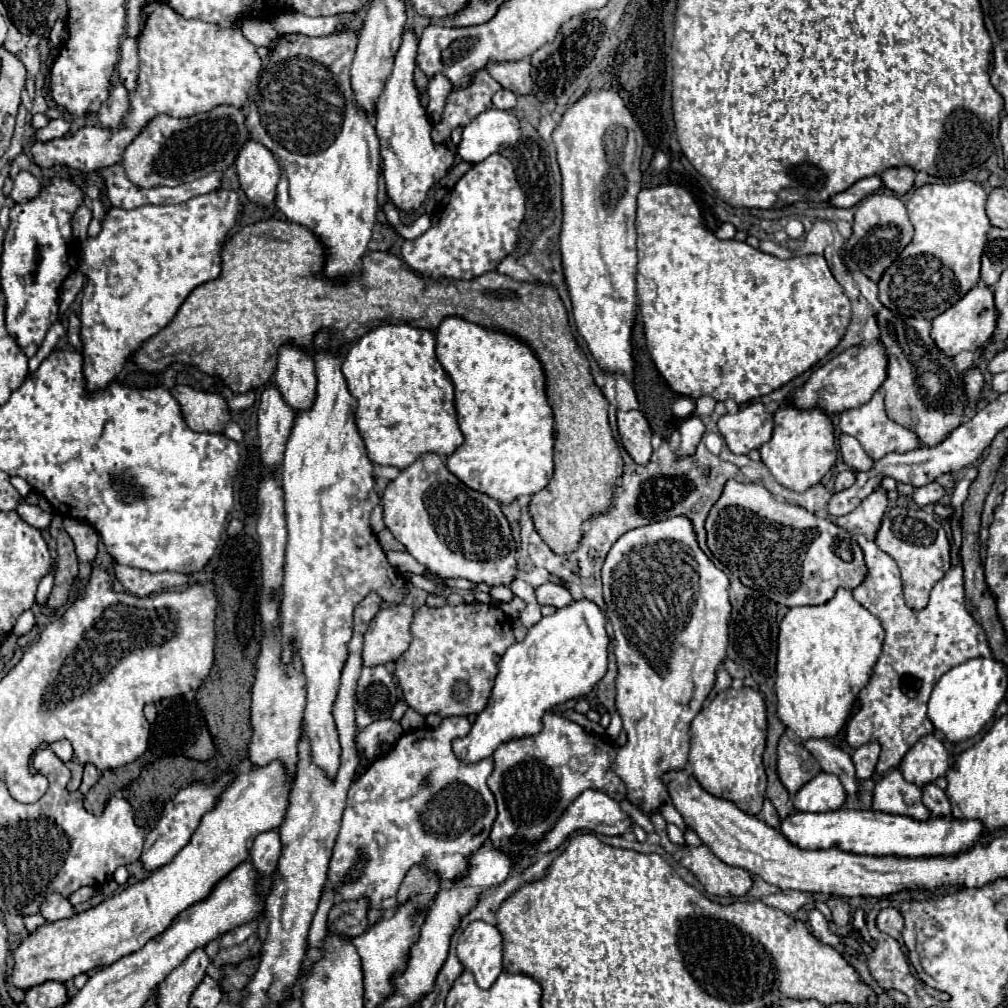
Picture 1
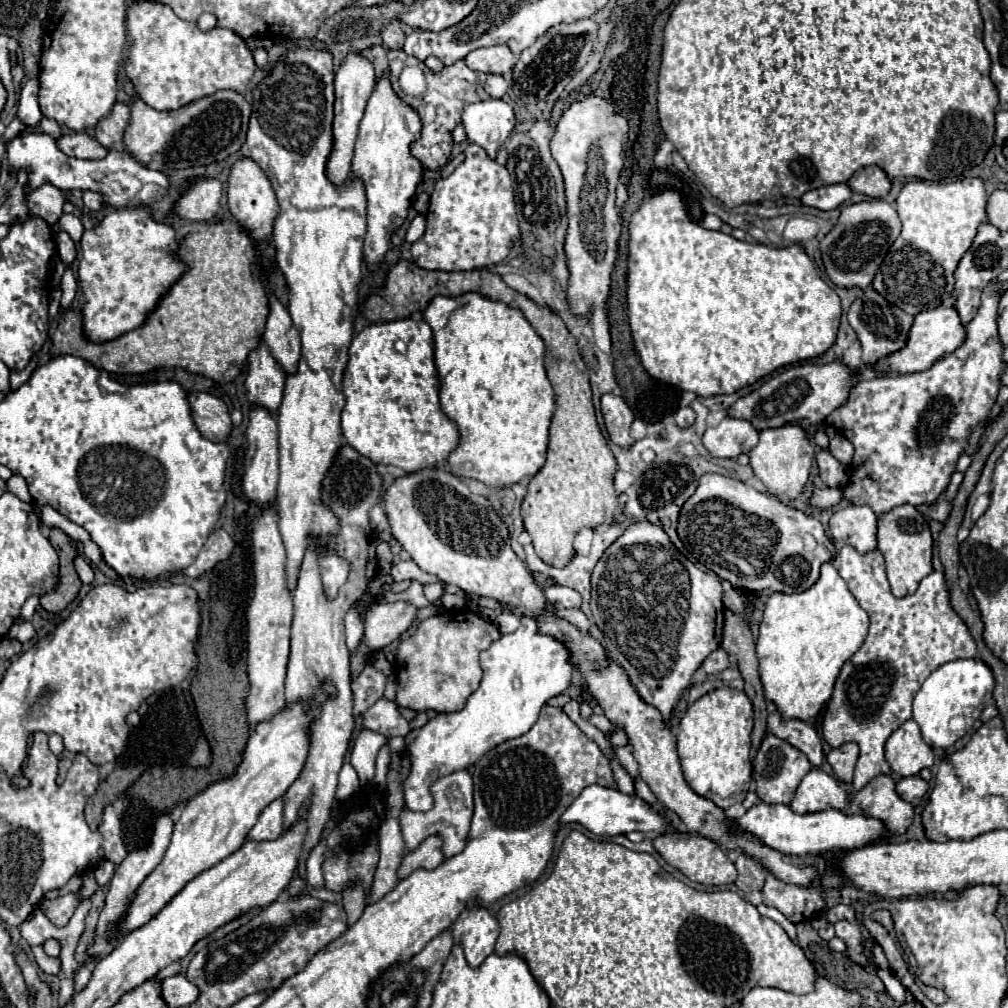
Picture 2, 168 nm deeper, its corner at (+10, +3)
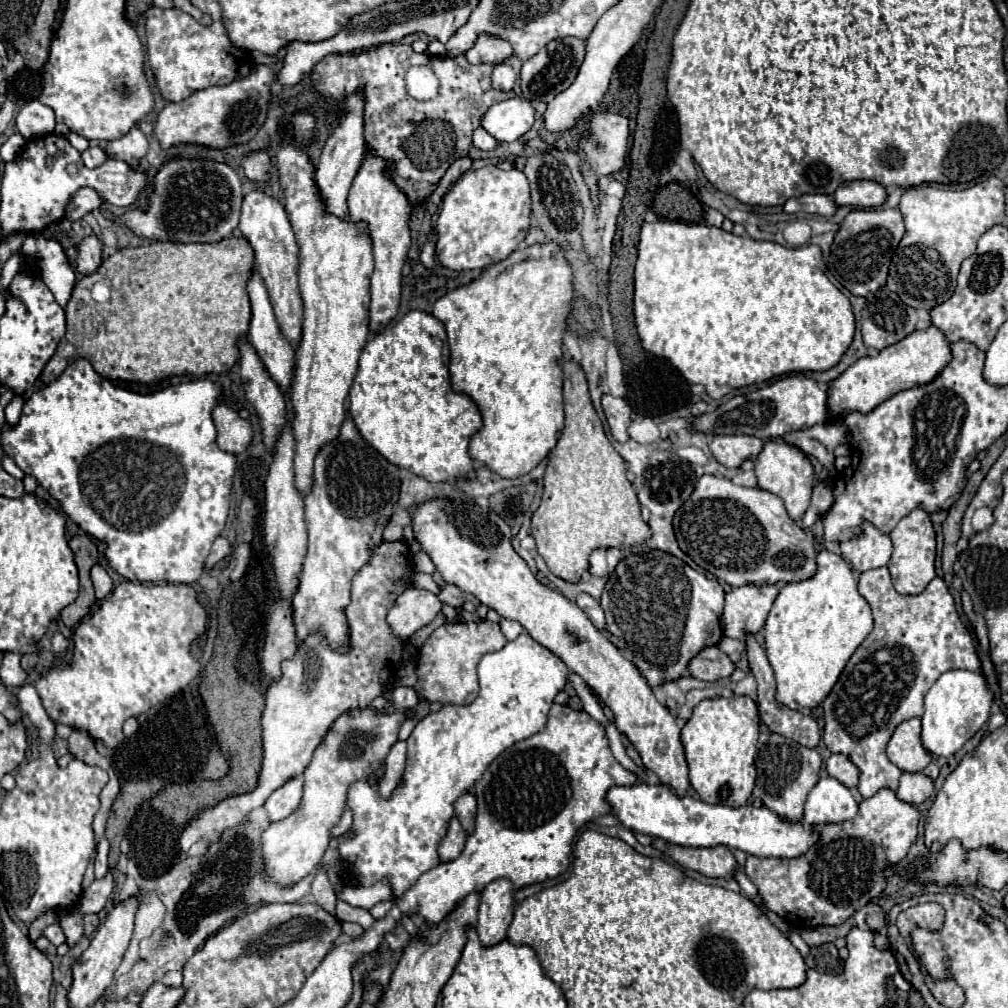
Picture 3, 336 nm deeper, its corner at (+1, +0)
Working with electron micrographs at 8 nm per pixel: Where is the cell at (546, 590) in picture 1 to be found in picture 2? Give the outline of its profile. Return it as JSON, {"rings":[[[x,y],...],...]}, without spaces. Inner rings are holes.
{"rings":[[[548,586],[544,592],[556,608],[580,608],[582,604],[582,596],[568,586]]]}

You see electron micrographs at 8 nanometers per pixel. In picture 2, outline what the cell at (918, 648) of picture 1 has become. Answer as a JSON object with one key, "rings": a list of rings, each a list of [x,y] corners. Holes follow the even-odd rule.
{"rings":[[[842,546],[838,572],[848,582],[852,596],[868,612],[870,632],[868,632],[864,644],[860,646],[860,650],[850,660],[844,662],[840,674],[836,678],[834,692],[832,692],[832,696],[826,704],[826,710],[824,710],[822,736],[832,748],[842,746],[844,742],[856,742],[860,746],[860,756],[858,756],[858,762],[856,762],[852,786],[856,790],[862,790],[872,778],[876,778],[880,774],[892,776],[892,770],[890,770],[890,766],[886,764],[886,758],[884,758],[884,742],[898,726],[902,726],[902,722],[912,718],[912,700],[914,700],[914,694],[924,684],[924,680],[938,666],[950,662],[950,660],[974,658],[976,656],[976,644],[974,644],[966,624],[962,622],[962,618],[950,606],[944,572],[928,574],[920,582],[918,590],[914,594],[904,596],[904,598],[896,598],[890,592],[890,584],[888,584],[886,570],[884,570],[884,558],[878,550],[874,550],[870,554],[858,554],[852,546]]]}

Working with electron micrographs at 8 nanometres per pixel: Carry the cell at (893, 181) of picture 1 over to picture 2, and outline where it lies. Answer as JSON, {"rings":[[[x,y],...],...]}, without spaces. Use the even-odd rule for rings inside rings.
{"rings":[[[866,166],[858,170],[846,184],[854,194],[864,194],[870,198],[886,198],[892,186],[884,170],[878,166]]]}

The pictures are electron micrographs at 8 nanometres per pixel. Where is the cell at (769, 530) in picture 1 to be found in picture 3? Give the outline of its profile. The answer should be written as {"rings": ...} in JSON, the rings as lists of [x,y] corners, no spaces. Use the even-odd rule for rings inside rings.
{"rings":[[[703,475],[693,491],[693,495],[683,503],[673,519],[675,535],[679,547],[705,571],[713,573],[719,581],[727,581],[733,587],[741,585],[777,585],[805,581],[815,575],[817,561],[817,541],[809,529],[799,527],[785,511],[781,497],[765,489],[747,489],[735,485],[731,479]]]}

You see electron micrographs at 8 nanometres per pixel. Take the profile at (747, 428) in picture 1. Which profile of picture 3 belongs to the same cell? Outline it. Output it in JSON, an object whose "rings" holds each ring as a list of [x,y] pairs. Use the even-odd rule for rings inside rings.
{"rings":[[[715,435],[709,443],[713,457],[725,467],[739,467],[745,459],[755,461],[763,449],[763,441],[751,435]]]}

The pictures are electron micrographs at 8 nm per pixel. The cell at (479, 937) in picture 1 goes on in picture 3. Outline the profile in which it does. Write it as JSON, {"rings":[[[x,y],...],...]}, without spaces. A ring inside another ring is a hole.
{"rings":[[[507,879],[493,881],[481,893],[477,935],[483,947],[491,947],[507,939],[507,929],[513,919],[513,887]]]}

